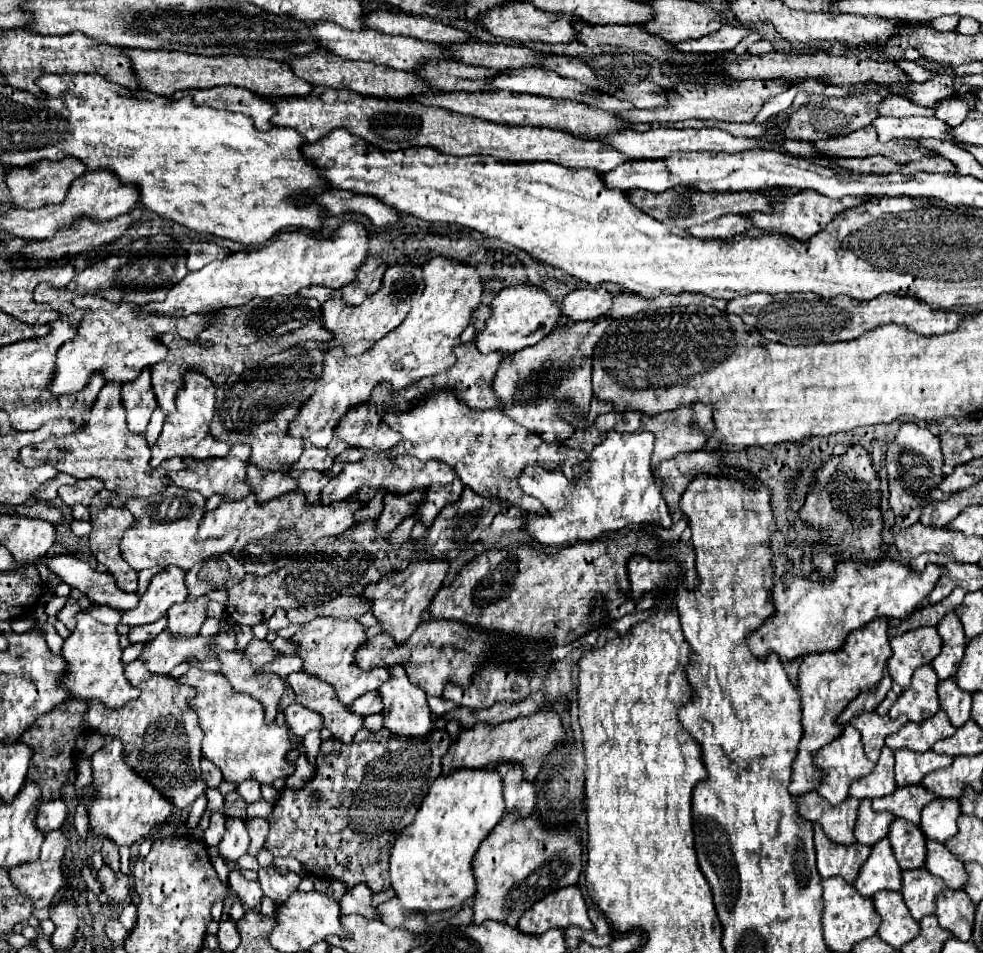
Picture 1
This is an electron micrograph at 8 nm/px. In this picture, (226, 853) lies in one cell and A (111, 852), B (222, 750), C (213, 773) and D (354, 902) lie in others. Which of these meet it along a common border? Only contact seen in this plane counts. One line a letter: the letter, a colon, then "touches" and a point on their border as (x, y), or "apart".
A: apart
B: apart
C: apart
D: apart

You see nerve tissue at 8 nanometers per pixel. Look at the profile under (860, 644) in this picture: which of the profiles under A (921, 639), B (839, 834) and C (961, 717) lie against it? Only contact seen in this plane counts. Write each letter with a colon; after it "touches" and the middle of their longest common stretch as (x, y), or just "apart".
A: touches (891, 652)
B: touches (805, 792)
C: apart

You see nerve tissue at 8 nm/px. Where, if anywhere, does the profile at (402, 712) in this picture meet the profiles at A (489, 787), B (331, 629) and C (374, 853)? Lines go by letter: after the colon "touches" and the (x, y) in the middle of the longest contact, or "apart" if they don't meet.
A: apart
B: touches (386, 679)
C: touches (407, 738)

